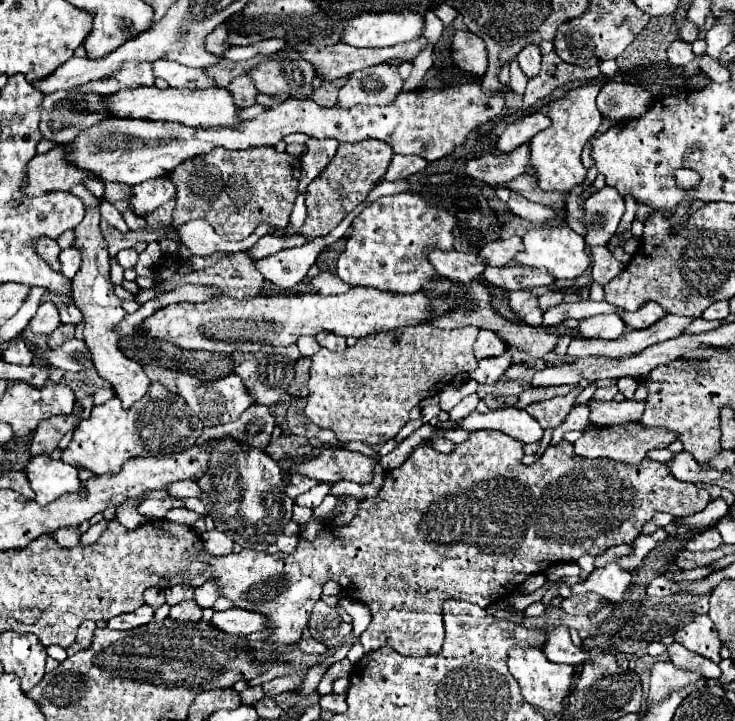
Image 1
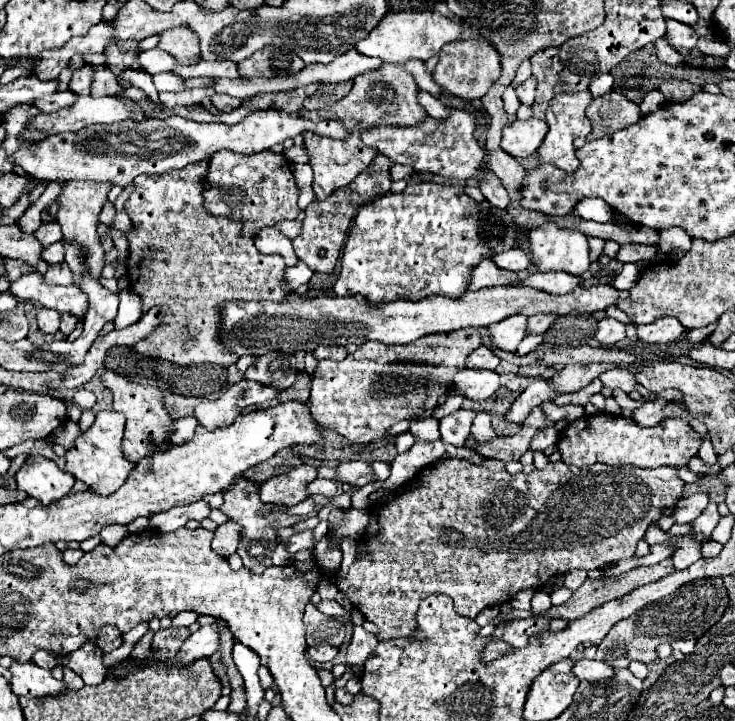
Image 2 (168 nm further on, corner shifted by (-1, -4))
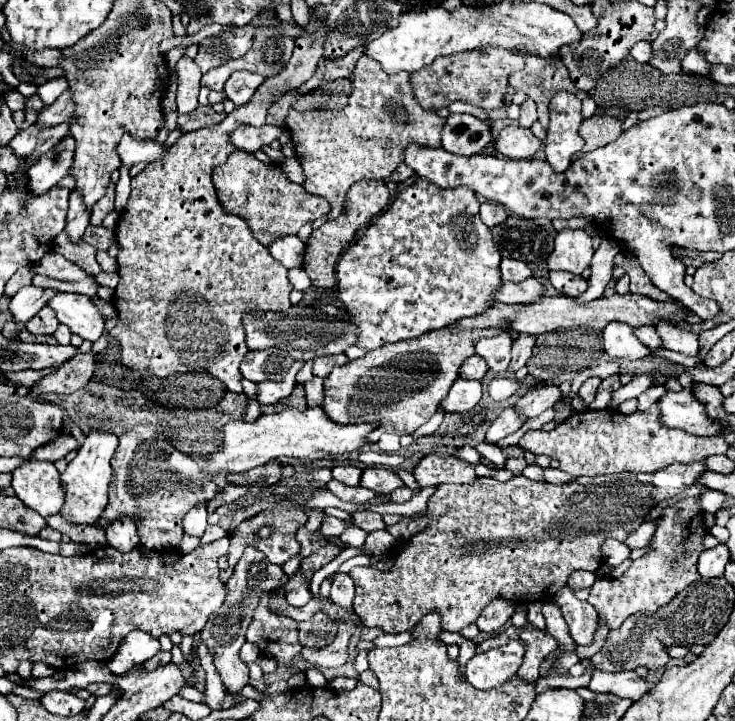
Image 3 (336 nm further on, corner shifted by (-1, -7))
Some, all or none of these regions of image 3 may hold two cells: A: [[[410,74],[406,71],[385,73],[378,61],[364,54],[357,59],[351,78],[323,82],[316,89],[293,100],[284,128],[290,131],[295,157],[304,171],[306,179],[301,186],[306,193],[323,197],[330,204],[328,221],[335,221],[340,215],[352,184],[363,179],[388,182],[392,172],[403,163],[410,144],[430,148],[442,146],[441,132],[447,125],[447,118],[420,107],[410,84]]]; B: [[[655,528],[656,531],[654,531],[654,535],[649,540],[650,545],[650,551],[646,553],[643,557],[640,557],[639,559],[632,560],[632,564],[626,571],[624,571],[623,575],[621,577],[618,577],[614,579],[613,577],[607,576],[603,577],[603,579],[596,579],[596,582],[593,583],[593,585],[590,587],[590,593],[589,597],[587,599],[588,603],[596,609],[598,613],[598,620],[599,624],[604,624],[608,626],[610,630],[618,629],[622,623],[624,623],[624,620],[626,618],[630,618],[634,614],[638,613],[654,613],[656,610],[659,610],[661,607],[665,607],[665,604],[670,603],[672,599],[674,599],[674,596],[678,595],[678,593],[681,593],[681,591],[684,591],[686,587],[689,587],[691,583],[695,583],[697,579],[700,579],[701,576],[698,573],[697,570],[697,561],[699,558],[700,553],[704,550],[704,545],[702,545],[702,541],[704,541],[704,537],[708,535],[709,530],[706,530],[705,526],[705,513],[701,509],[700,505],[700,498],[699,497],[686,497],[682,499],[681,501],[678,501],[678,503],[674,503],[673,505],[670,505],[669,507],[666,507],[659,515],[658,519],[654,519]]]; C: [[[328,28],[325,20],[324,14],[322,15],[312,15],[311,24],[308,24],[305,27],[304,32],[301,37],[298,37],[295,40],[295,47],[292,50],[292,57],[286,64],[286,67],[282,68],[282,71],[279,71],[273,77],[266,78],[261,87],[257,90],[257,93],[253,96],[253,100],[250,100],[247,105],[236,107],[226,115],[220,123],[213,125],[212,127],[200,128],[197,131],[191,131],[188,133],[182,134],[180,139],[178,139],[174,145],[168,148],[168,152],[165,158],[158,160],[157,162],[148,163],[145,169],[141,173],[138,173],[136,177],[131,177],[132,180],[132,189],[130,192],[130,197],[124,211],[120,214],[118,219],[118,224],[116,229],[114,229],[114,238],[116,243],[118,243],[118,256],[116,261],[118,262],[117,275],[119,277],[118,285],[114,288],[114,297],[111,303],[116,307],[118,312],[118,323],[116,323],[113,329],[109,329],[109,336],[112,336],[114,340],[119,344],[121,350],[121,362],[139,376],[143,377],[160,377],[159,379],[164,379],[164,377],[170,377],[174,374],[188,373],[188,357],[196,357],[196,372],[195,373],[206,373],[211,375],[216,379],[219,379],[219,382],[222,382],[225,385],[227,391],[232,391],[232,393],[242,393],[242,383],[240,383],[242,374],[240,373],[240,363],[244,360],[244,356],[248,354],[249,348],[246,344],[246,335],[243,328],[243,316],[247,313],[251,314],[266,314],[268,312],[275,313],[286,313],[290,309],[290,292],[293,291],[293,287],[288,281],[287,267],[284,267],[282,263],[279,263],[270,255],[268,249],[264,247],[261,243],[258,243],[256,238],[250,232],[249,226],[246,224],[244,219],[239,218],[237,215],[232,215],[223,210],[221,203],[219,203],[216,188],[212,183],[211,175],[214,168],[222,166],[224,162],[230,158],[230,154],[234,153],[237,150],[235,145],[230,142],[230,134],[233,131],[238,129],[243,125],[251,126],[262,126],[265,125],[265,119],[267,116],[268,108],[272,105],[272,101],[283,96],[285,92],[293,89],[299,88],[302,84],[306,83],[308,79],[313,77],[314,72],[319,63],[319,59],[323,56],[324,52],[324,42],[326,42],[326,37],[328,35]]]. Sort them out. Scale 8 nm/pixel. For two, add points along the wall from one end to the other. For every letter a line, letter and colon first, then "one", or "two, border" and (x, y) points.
A: two, border (351, 78), (352, 87), (347, 103), (341, 108), (301, 111), (292, 108)
B: one
C: one

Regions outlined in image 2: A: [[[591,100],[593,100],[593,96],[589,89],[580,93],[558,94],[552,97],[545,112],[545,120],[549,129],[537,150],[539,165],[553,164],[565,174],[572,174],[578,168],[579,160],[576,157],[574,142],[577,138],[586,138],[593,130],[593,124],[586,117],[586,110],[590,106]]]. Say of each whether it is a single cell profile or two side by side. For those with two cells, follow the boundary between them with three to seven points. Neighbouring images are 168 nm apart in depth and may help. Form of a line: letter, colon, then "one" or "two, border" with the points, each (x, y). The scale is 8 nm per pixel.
A: one

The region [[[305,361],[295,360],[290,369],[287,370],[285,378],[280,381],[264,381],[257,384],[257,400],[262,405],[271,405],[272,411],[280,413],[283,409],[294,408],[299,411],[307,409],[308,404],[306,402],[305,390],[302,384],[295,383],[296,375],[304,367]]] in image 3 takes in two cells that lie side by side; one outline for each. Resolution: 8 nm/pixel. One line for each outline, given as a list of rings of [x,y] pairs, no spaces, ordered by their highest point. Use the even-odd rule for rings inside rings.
[[[295,360],[290,369],[287,370],[285,378],[280,381],[264,381],[257,384],[257,400],[262,405],[271,405],[282,401],[282,399],[290,396],[295,383],[296,375],[304,367],[305,361]]]
[[[296,384],[290,396],[282,399],[282,401],[274,404],[272,407],[272,411],[277,413],[280,413],[283,409],[287,408],[298,409],[299,411],[304,411],[307,409],[309,406],[306,402],[305,390],[302,384]]]

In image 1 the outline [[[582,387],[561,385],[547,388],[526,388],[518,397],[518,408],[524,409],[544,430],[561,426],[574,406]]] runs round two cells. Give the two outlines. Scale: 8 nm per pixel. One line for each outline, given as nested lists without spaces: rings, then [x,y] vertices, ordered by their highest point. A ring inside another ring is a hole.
[[[561,385],[555,387],[547,387],[547,388],[535,388],[529,387],[526,388],[523,393],[518,397],[518,408],[524,409],[529,404],[534,404],[534,402],[547,400],[550,398],[556,398],[559,396],[570,394],[571,391],[577,389],[578,385]]]
[[[578,386],[570,394],[534,402],[524,410],[541,425],[543,431],[555,430],[565,422],[569,410],[574,406],[574,402],[581,390],[582,387]]]

